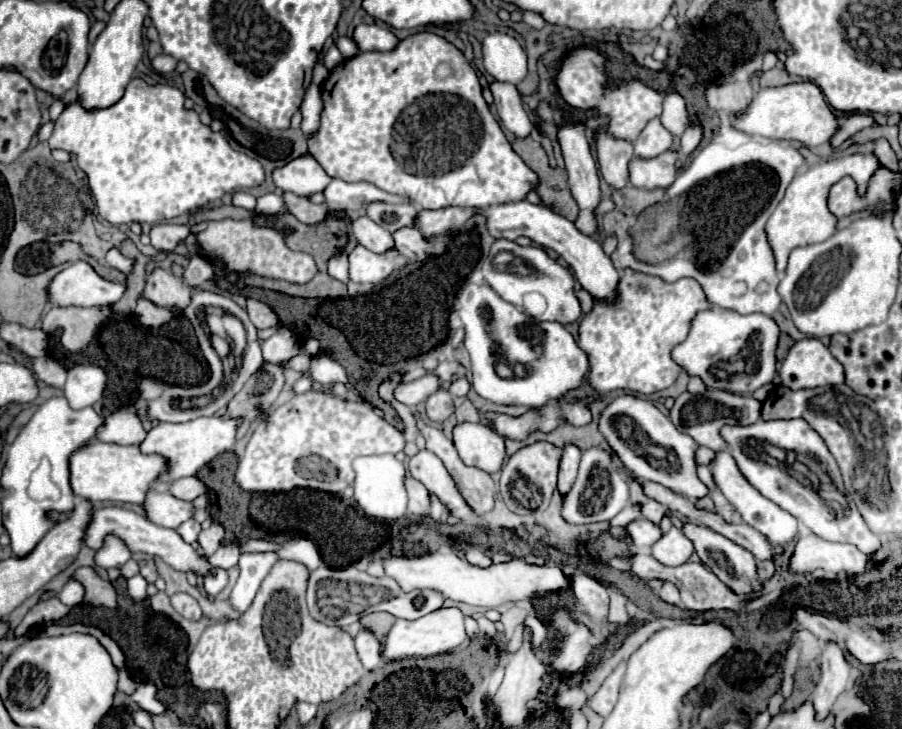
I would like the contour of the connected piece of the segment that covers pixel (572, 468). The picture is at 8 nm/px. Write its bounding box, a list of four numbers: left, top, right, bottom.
[557,446,581,496]

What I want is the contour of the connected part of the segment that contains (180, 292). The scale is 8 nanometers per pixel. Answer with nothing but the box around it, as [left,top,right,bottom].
[143,268,191,308]

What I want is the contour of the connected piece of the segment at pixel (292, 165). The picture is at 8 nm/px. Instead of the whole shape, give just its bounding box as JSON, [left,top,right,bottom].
[271,154,331,196]

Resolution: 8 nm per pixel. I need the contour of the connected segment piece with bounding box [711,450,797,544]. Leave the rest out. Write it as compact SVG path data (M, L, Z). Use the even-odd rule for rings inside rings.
M727 450L715 452L715 458L713 458L711 466L713 466L713 478L715 478L717 488L737 508L737 512L743 518L743 522L753 526L757 532L765 534L773 544L785 544L785 542L791 542L795 538L795 534L797 534L797 520L793 516L789 516L785 510L781 510L777 504L773 504L769 498L765 498L759 490L755 490L745 480L745 476L739 472L733 456Z

